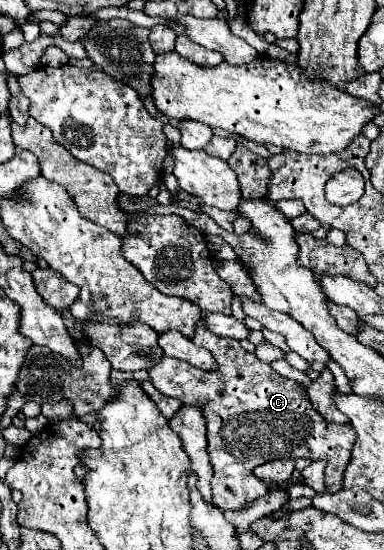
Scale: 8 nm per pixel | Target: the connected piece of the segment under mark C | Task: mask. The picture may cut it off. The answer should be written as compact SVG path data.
M201 322L201 326L197 326L197 342L217 358L219 368L215 372L203 372L191 368L187 362L163 356L161 362L149 370L149 380L165 396L175 396L183 404L203 406L209 442L207 452L213 464L211 502L221 510L233 512L251 508L255 500L267 494L265 484L253 470L259 464L281 458L327 460L325 486L327 492L337 492L353 452L355 430L351 426L327 424L313 410L307 394L301 394L295 380L277 374L255 354L243 350L237 340L211 334Z

